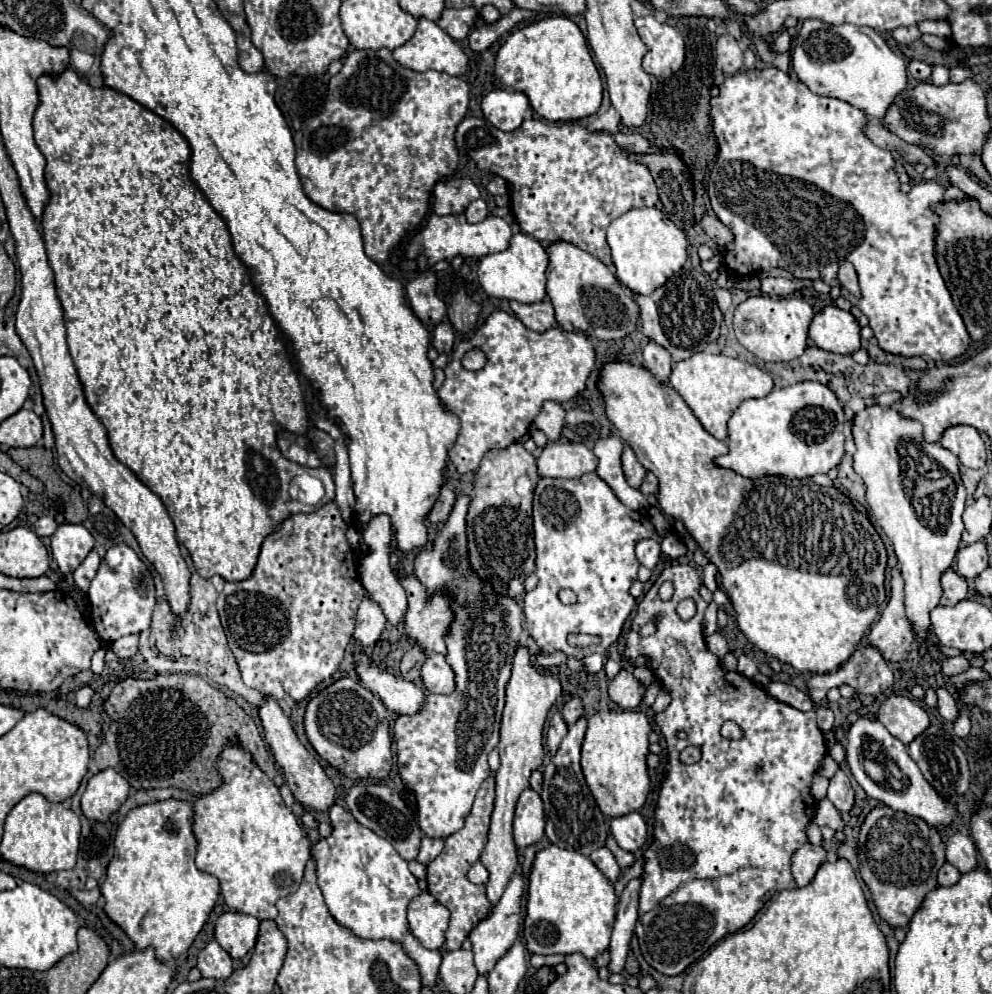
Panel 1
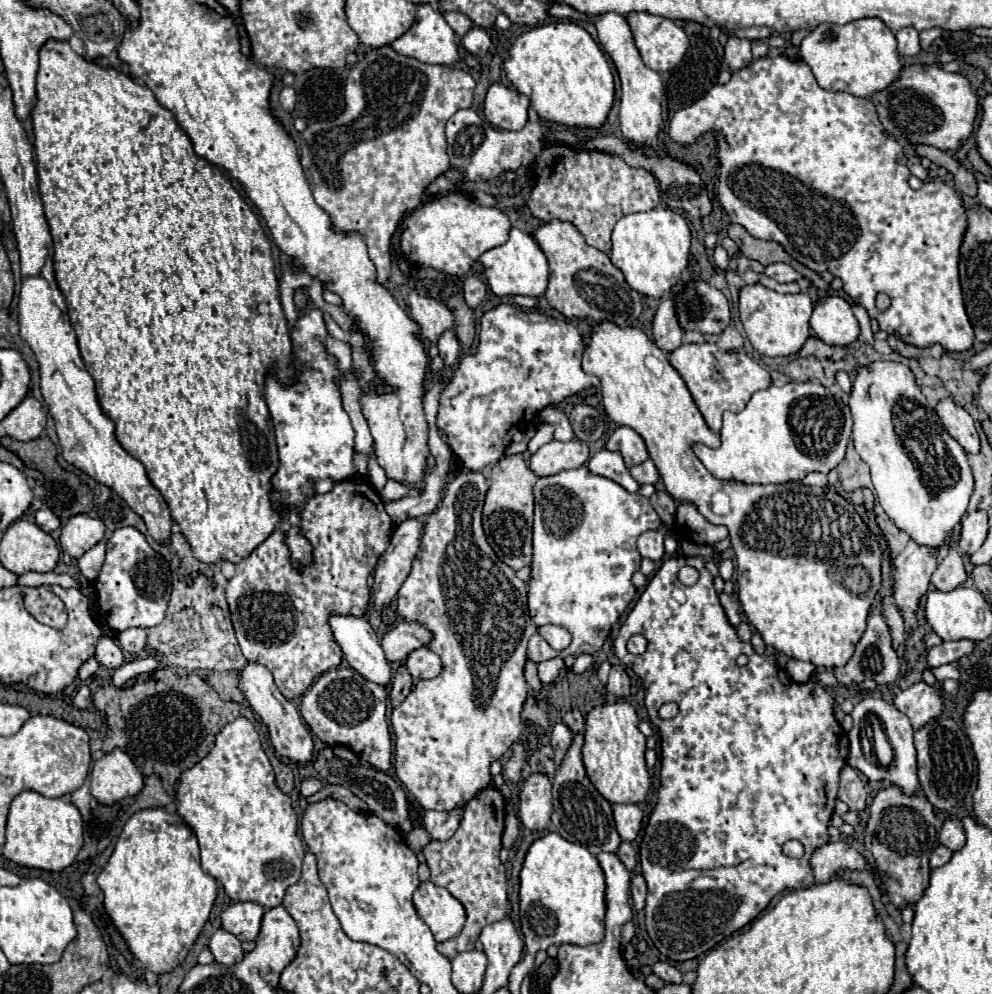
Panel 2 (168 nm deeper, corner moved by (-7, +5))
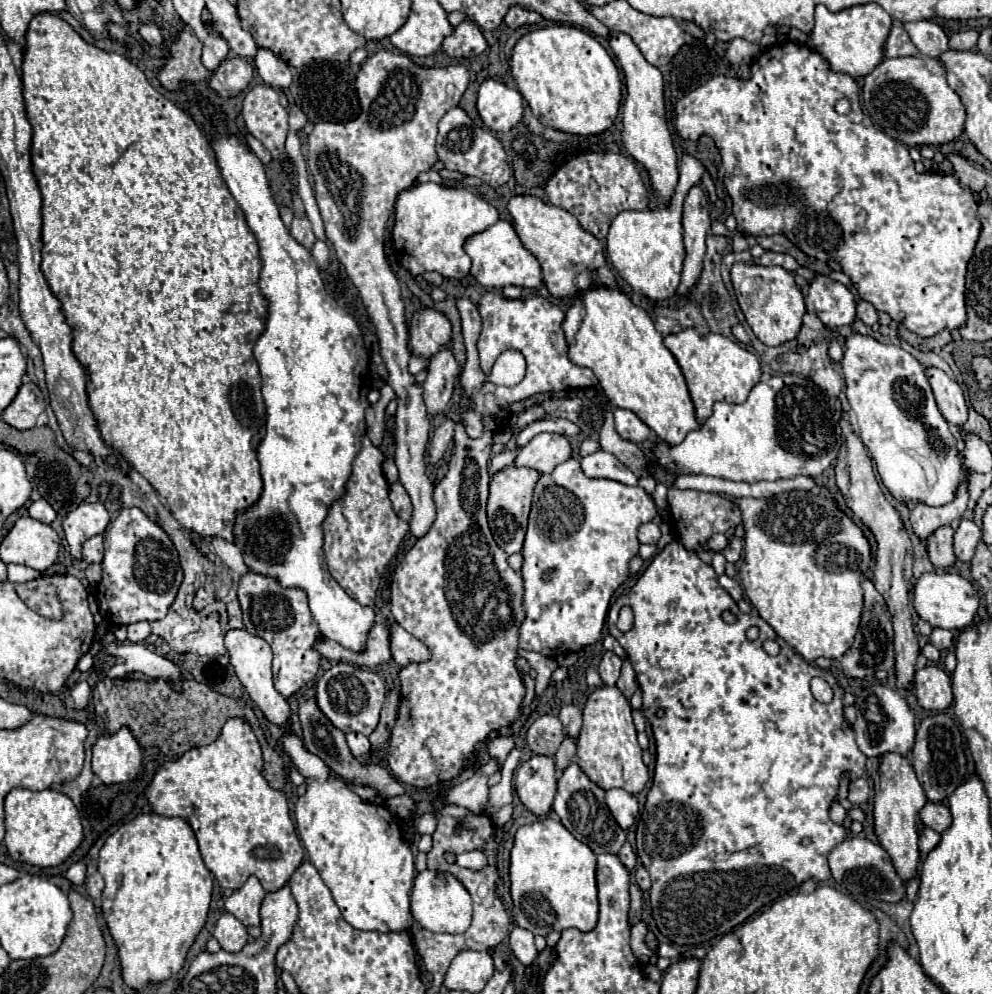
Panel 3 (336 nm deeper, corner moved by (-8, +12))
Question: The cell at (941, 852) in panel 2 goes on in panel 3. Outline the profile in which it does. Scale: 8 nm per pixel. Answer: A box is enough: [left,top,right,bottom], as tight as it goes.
[918,827,940,857]

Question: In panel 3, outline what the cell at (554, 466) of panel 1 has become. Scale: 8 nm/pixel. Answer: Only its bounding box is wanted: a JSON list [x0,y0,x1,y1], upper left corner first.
[514,433,572,473]

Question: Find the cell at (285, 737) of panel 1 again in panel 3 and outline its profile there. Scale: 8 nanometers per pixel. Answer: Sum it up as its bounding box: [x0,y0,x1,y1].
[224,629,292,727]

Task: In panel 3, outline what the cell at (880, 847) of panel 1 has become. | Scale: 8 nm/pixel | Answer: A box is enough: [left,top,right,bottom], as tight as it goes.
[874,753,928,881]

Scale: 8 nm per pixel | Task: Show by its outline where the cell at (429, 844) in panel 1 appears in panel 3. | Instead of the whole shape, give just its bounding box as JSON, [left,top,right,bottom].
[446,759,500,813]

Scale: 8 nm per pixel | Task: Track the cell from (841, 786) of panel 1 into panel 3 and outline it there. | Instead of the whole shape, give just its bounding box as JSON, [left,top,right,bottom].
[848,779,870,805]

